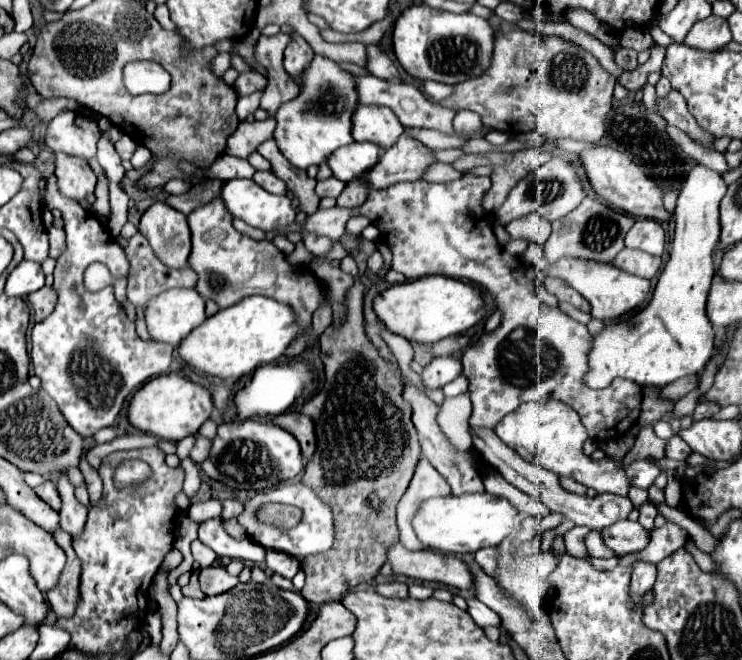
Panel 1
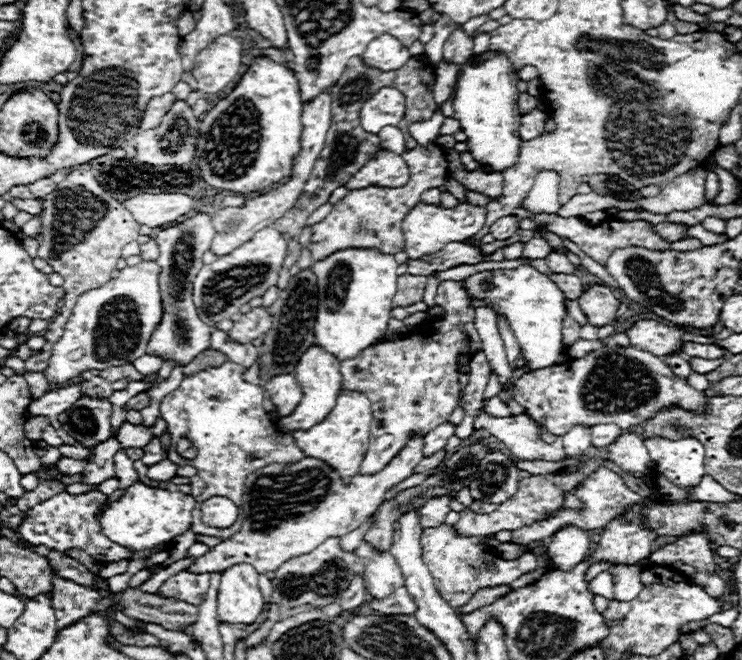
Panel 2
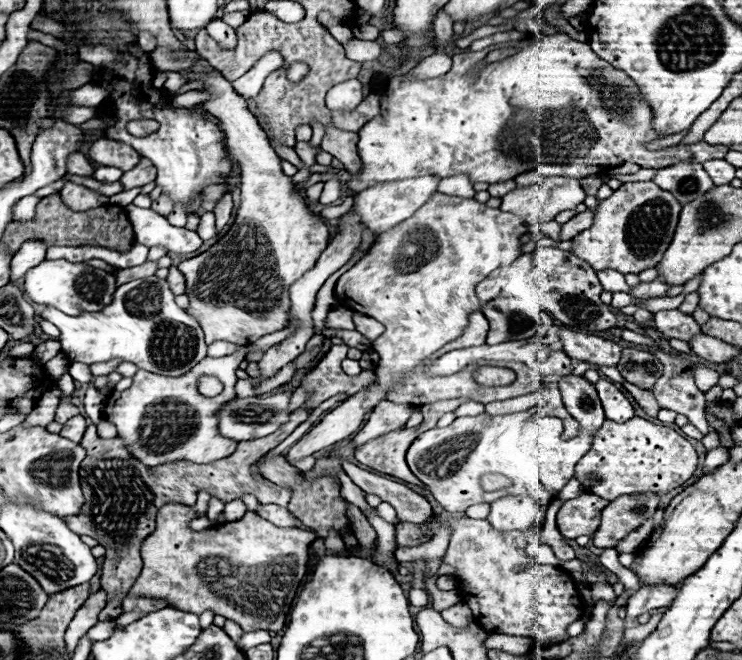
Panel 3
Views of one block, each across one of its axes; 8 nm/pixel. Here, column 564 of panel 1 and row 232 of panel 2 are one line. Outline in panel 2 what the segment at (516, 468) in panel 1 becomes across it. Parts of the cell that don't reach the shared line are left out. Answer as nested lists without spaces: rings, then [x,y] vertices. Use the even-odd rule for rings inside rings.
[[[504,216],[500,220],[496,220],[496,224],[492,224],[490,228],[490,234],[496,238],[496,240],[506,240],[510,238],[512,234],[516,234],[520,228],[518,228],[518,218],[514,216]]]

